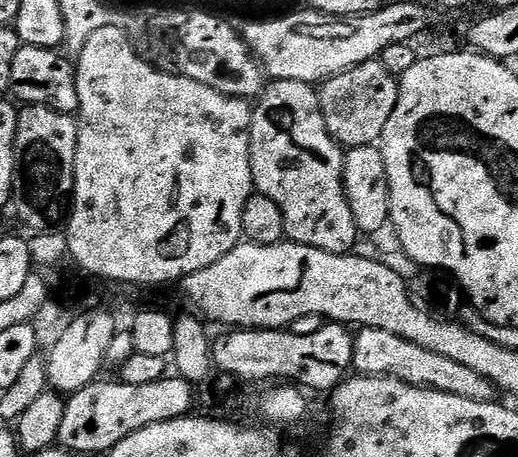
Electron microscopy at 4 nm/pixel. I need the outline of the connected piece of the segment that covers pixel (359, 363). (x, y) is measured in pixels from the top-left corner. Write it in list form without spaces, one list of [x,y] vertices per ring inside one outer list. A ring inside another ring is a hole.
[[[359,329],[352,346],[352,368],[362,376],[389,376],[419,388],[433,388],[474,402],[491,404],[498,396],[496,385],[482,378],[482,374],[462,366],[462,362],[453,362],[451,358],[442,358],[442,354],[433,354],[423,346],[414,346],[414,342],[406,342],[406,338],[390,334],[390,330]]]

